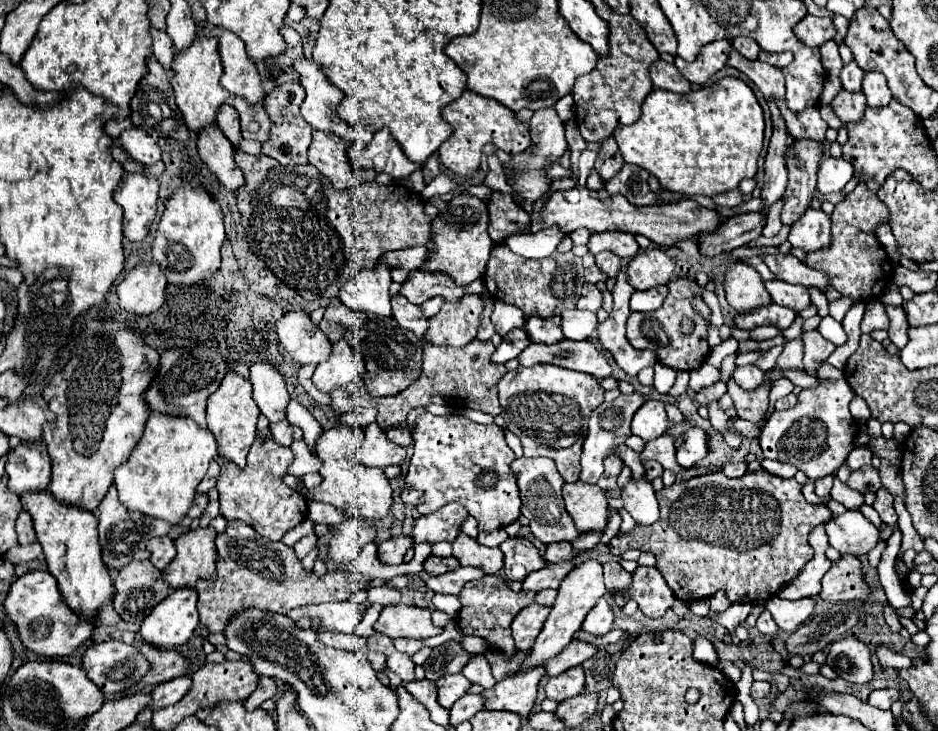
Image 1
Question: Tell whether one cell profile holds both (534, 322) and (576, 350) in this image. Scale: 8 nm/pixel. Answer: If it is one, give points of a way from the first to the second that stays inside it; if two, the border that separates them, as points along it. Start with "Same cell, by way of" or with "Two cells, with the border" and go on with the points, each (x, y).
Two cells, with the border (531, 343), (555, 345), (555, 343), (560, 343), (561, 341), (564, 341), (566, 338)

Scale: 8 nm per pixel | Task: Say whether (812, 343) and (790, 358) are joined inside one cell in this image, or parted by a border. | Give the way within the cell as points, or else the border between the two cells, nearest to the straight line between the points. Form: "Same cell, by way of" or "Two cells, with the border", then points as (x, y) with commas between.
Two cells, with the border (800, 338), (802, 341), (803, 350), (802, 360), (806, 372)

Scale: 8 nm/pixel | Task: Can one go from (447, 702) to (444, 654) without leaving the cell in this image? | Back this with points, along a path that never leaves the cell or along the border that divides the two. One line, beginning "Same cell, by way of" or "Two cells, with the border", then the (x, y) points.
Two cells, with the border (436, 682), (445, 675), (462, 672)

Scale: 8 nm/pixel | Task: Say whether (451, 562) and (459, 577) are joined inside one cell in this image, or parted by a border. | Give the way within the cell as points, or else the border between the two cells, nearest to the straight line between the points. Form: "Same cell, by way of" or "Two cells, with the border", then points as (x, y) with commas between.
Two cells, with the border (422, 570), (425, 570), (426, 574), (439, 576), (444, 575), (449, 571), (454, 571), (455, 569), (458, 569), (460, 566)

